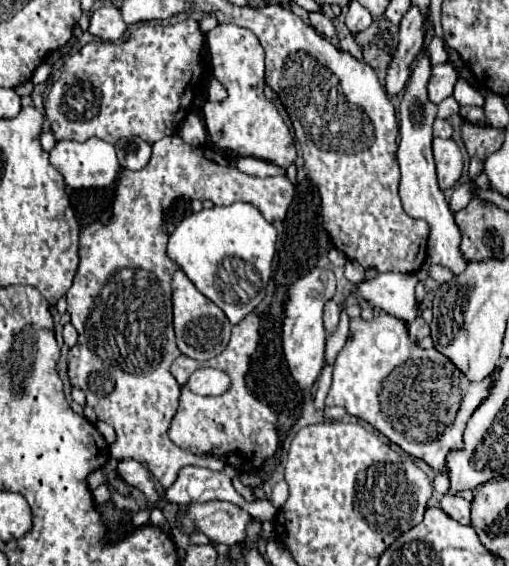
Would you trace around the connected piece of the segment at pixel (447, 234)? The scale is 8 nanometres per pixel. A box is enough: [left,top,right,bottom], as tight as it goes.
[398,54,468,274]

